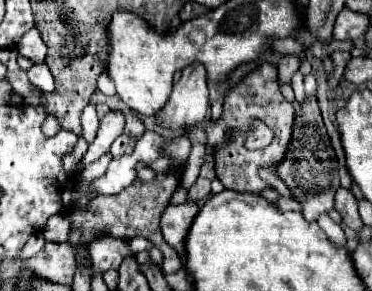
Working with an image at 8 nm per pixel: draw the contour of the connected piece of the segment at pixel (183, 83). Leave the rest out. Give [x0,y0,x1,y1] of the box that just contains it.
[158,64,208,130]

